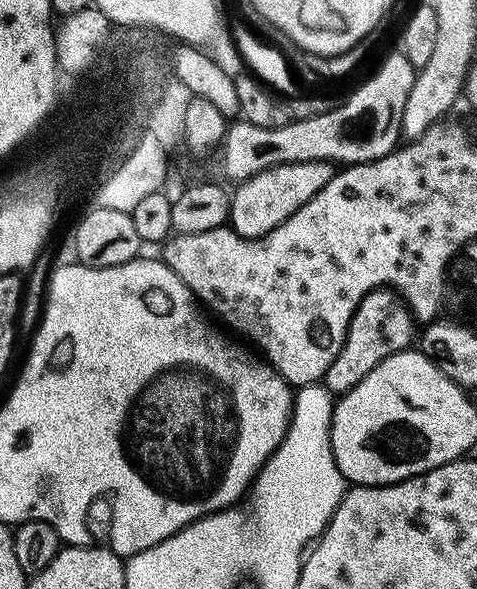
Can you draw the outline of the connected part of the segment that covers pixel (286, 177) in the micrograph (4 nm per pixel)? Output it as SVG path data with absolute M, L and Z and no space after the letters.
M293 162L268 168L264 172L256 172L256 176L243 178L230 194L230 216L228 225L242 238L262 238L272 228L284 224L292 212L304 208L328 180L336 172L328 162Z

